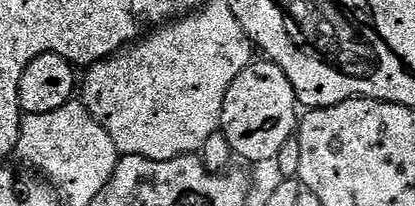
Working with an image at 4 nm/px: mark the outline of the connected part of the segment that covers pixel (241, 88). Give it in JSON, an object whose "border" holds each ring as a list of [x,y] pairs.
{"border":[[[269,60],[258,61],[251,61],[250,66],[232,80],[232,88],[228,88],[228,96],[224,96],[220,130],[239,159],[273,163],[280,148],[295,137],[300,103],[288,76],[284,76],[277,64]]]}

